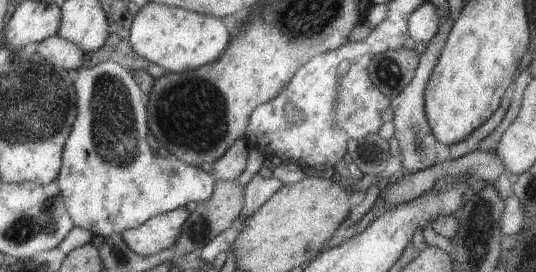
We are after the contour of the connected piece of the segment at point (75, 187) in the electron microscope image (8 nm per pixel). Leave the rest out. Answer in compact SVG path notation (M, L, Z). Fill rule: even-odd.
M104 61L93 67L80 67L72 72L71 78L76 97L76 118L64 141L61 167L55 182L74 226L91 232L91 235L106 238L137 227L154 215L184 207L188 202L201 203L211 197L215 182L212 176L200 167L180 162L175 156L161 158L147 146L147 96L141 93L129 71L115 62Z

